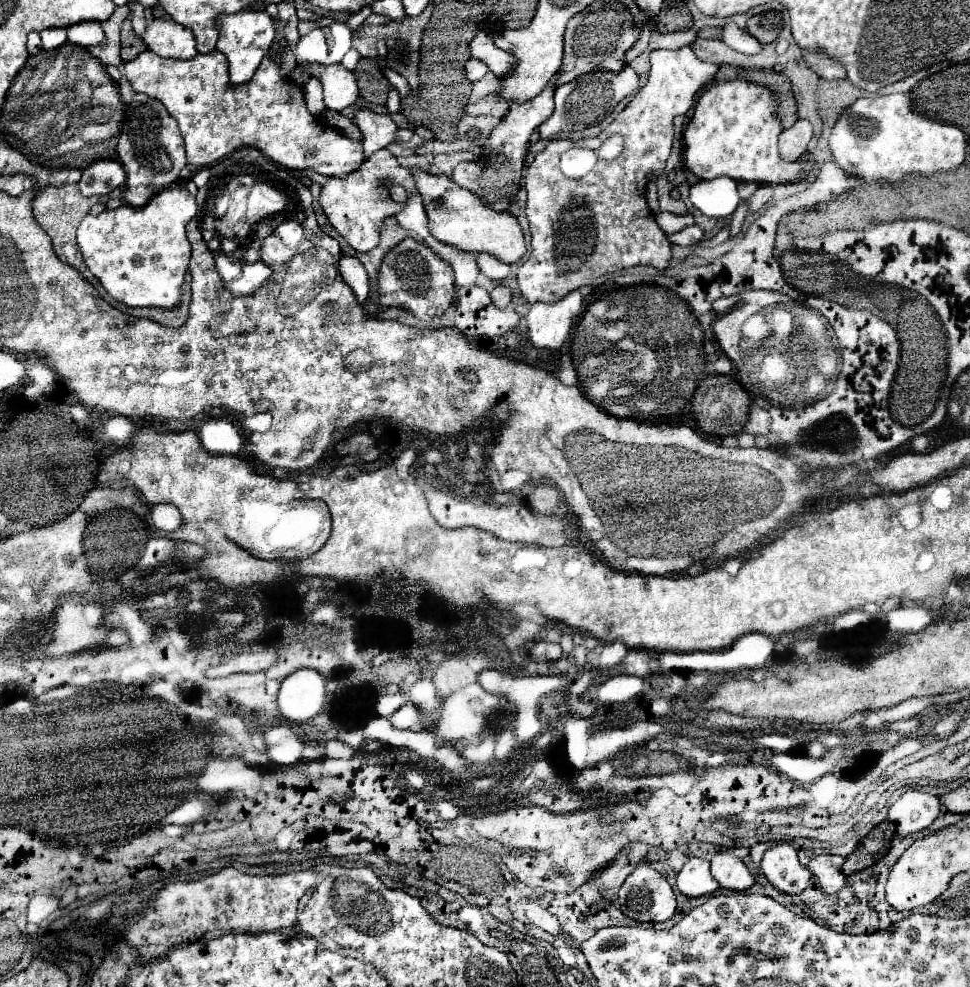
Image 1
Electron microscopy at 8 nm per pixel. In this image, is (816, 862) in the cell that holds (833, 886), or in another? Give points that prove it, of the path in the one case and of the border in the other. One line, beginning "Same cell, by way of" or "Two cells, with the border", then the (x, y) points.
Same cell, by way of (827, 873)

